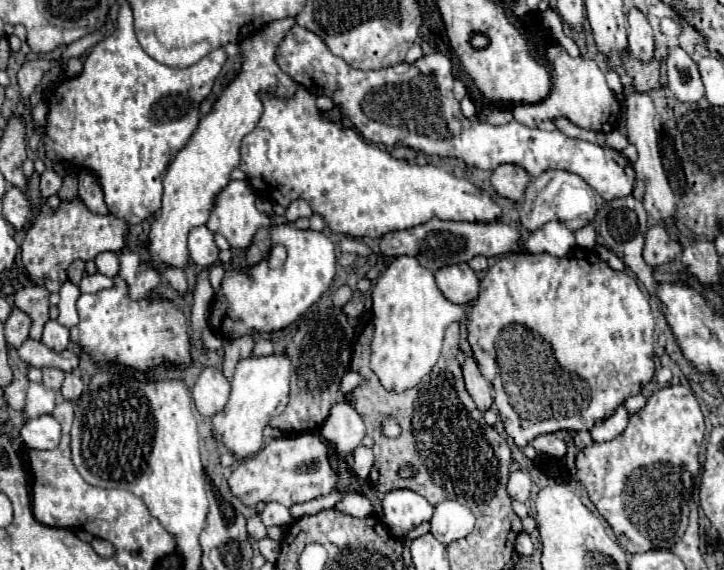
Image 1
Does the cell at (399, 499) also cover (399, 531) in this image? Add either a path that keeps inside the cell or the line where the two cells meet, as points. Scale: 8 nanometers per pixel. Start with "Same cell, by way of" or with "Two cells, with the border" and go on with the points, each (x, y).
Same cell, by way of (399, 515)

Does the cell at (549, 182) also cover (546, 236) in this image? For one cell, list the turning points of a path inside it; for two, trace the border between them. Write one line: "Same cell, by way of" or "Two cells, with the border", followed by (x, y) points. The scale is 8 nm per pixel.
Two cells, with the border (531, 232), (538, 231), (543, 225), (550, 222), (561, 222), (575, 234)

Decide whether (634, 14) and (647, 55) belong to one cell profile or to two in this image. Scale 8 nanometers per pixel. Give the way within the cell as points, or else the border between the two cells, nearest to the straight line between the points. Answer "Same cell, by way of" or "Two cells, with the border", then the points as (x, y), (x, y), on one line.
Same cell, by way of (648, 54)

